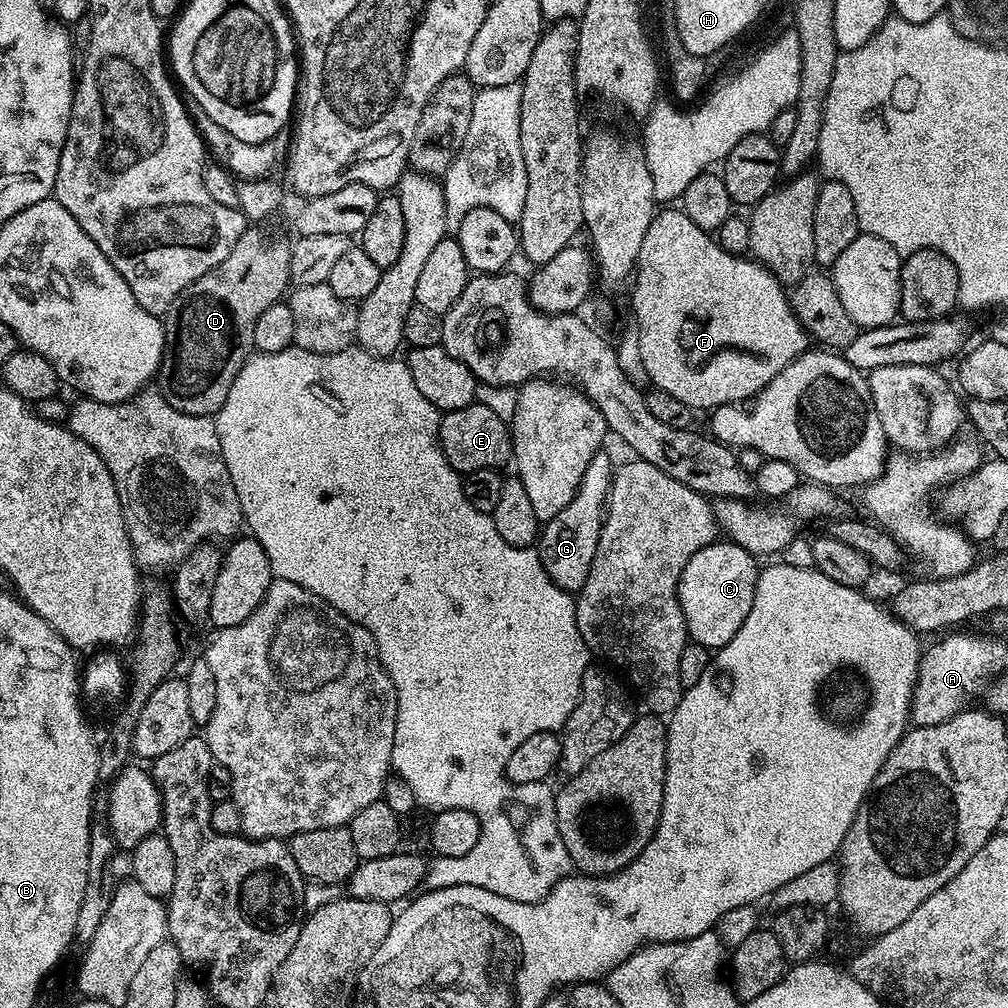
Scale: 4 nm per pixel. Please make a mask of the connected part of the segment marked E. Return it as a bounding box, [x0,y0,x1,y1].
[440,402,512,474]

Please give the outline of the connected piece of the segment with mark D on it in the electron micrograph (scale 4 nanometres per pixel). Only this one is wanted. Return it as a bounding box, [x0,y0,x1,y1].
[154,226,291,417]

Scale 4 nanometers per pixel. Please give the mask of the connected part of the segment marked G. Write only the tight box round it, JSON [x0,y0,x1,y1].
[538,450,614,594]

